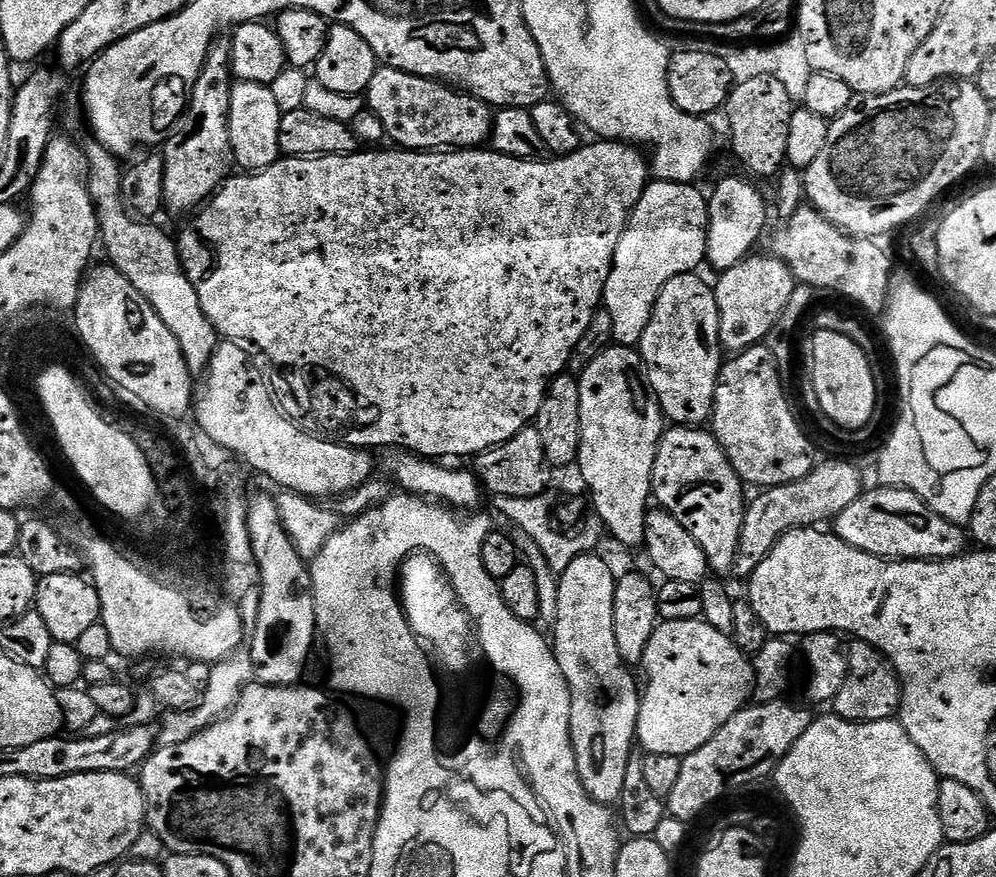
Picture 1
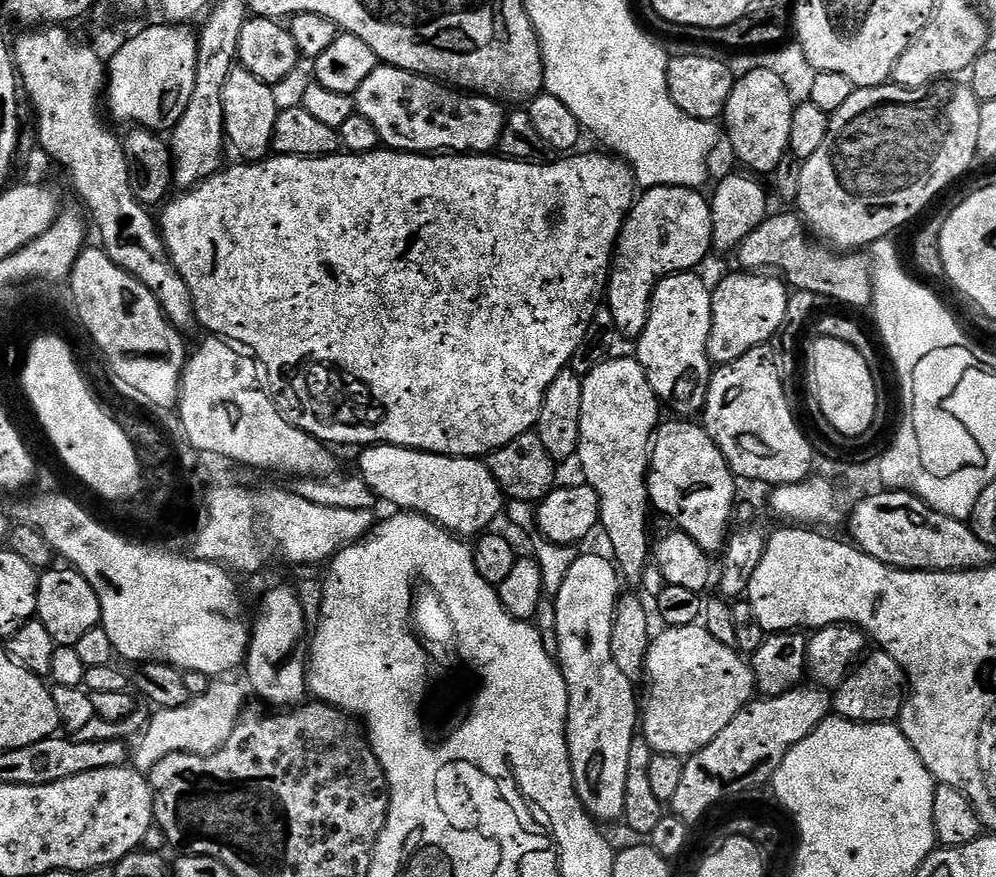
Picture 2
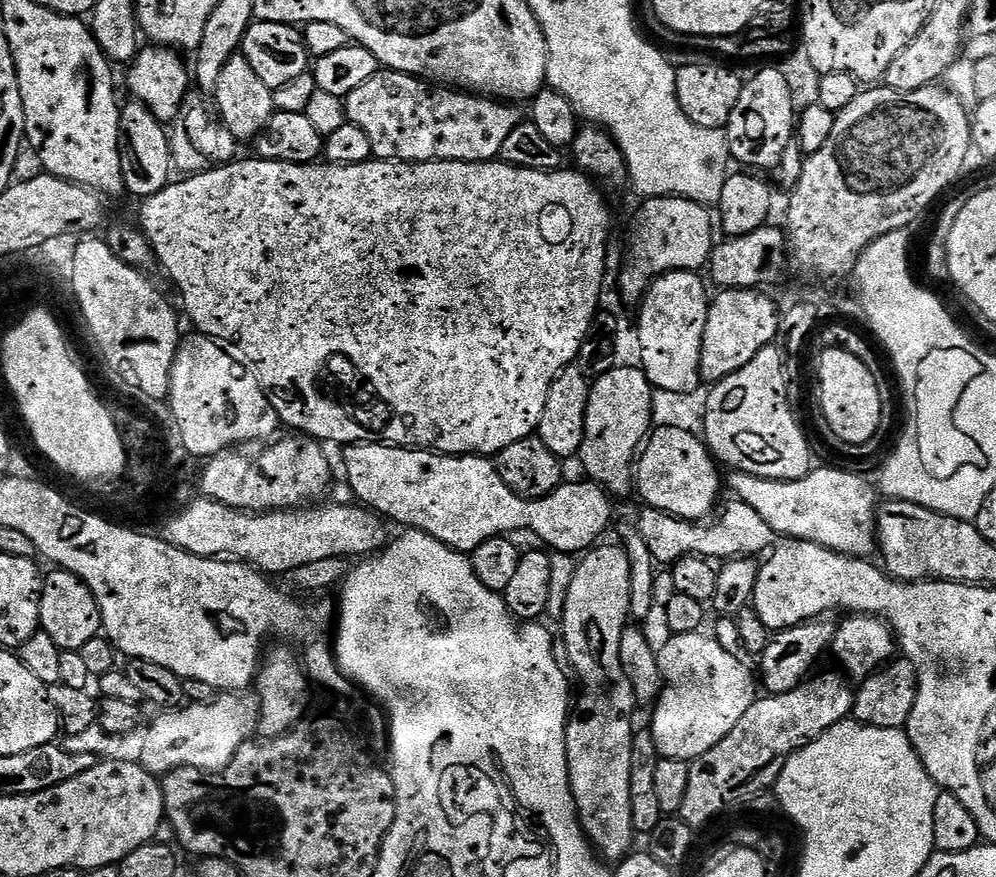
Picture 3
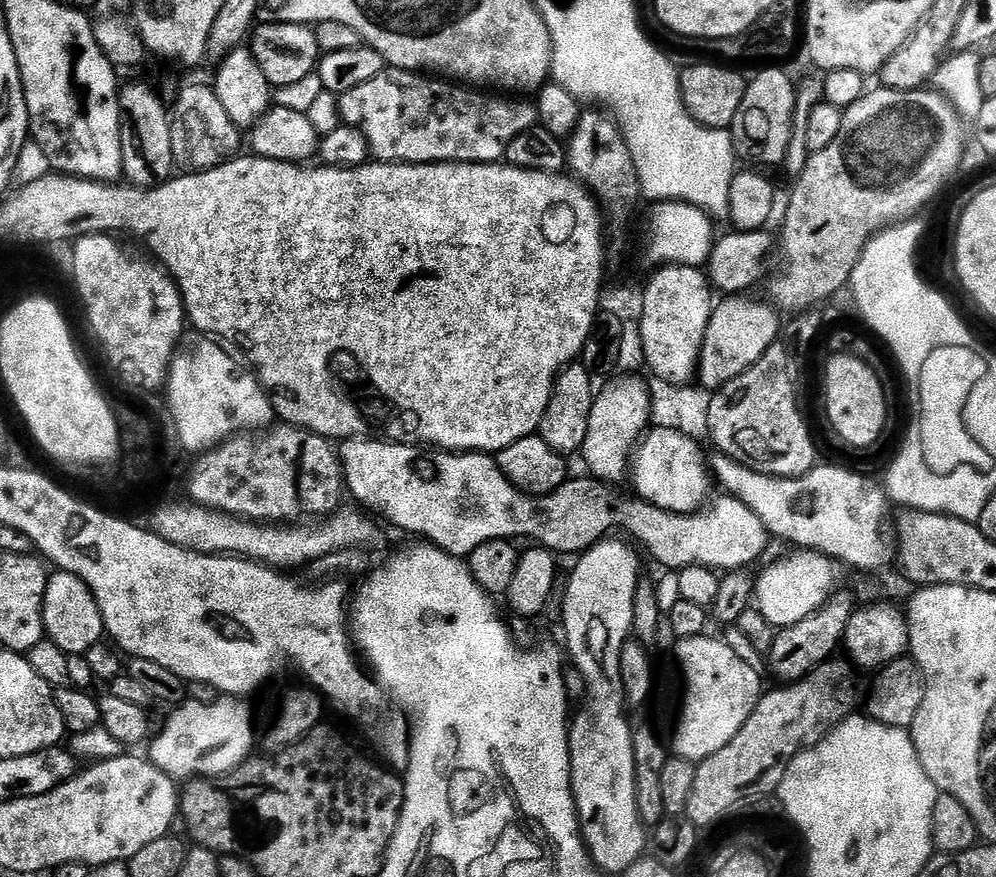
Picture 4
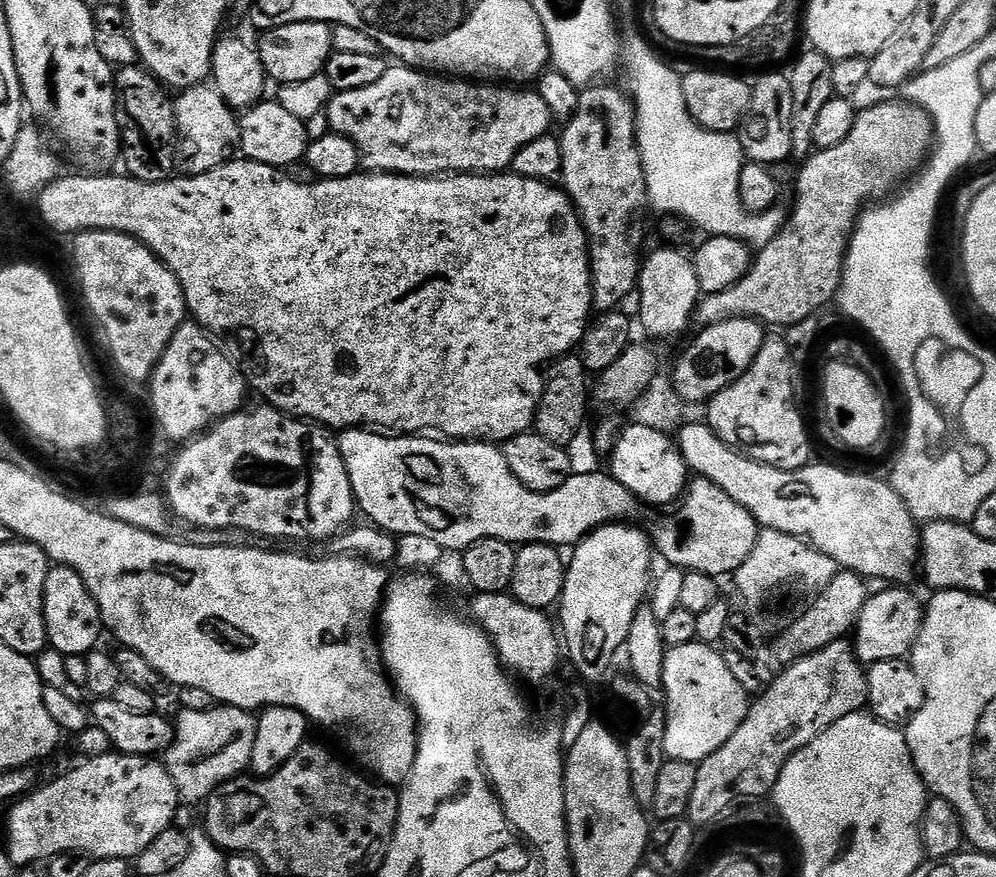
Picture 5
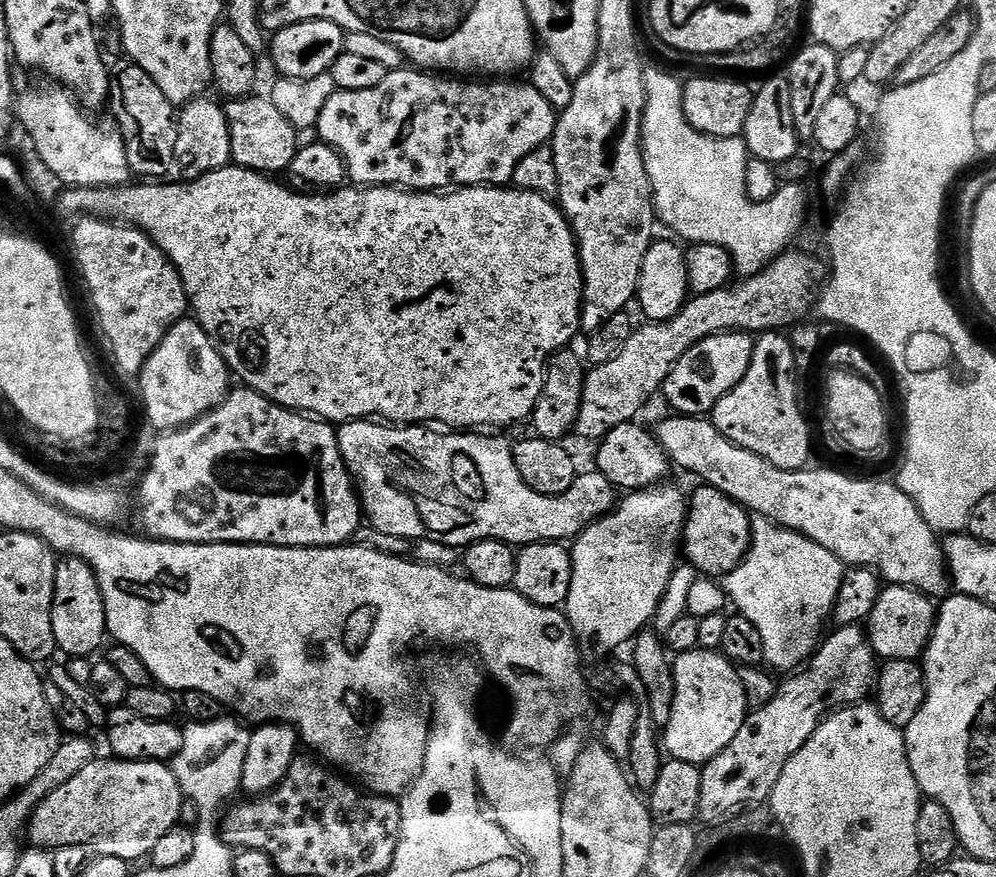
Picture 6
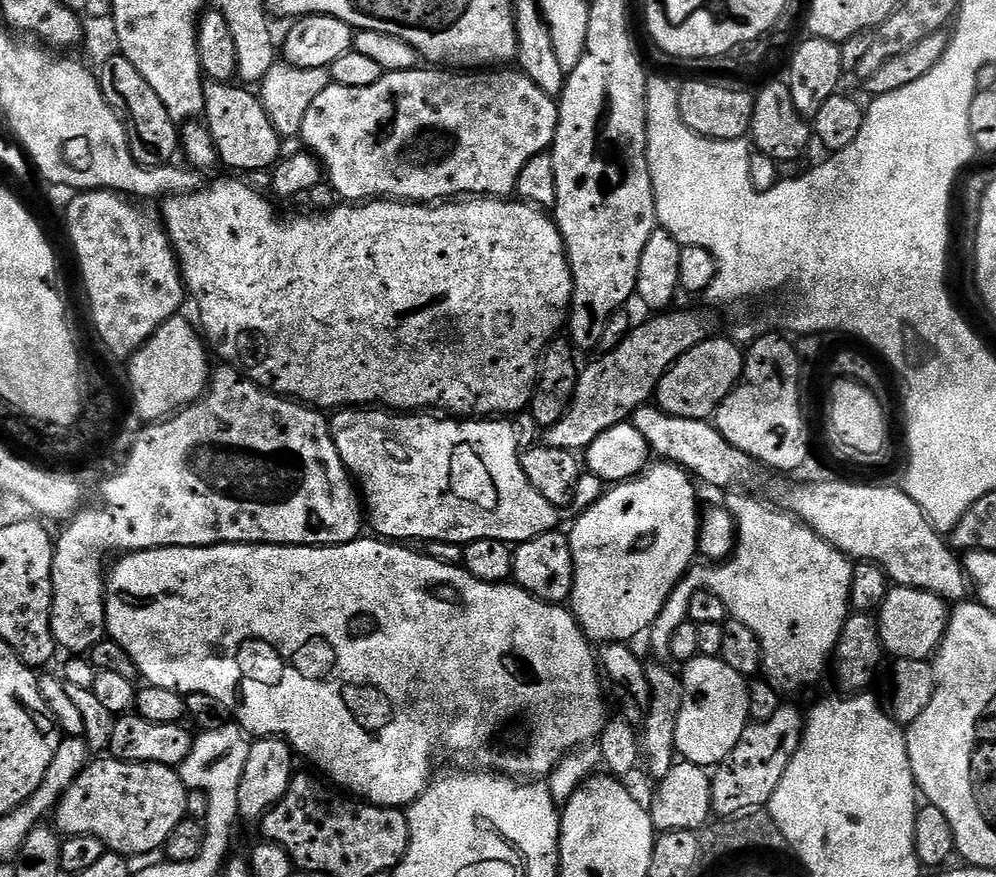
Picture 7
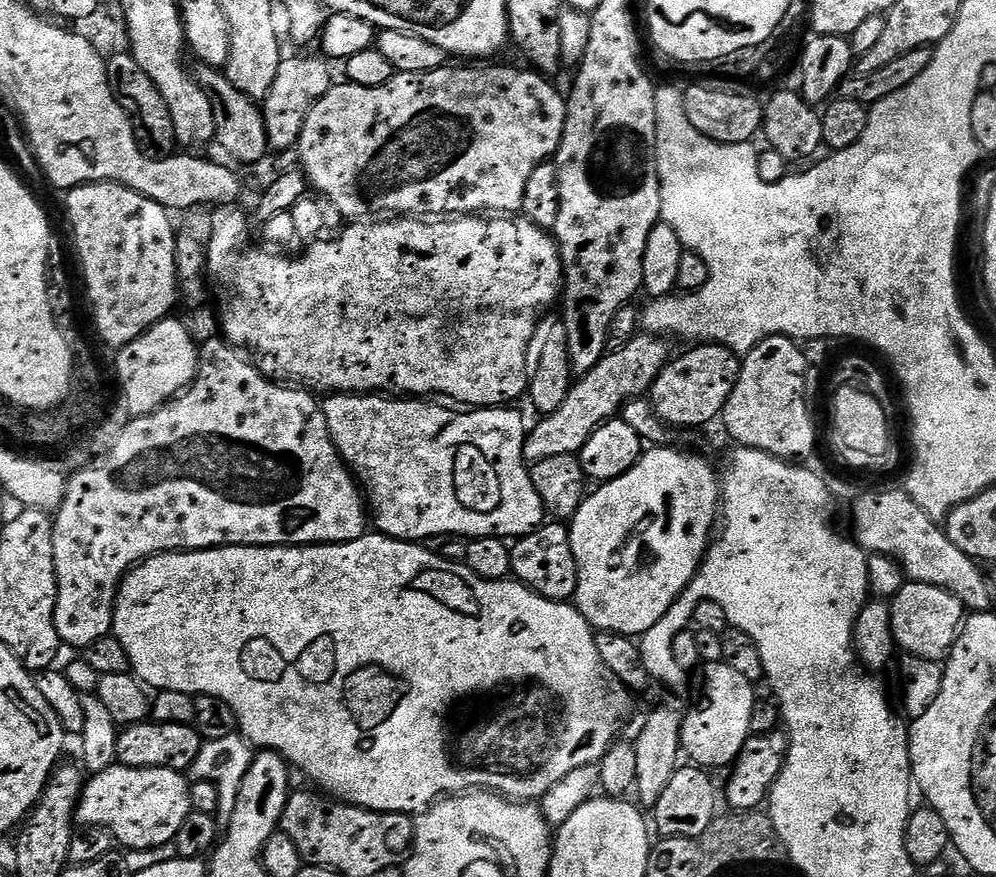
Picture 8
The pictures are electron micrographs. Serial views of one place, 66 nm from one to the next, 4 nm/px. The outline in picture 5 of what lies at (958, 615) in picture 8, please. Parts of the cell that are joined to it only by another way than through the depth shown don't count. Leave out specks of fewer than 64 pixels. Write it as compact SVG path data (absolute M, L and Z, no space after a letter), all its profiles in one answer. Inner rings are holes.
M888 586L885 592L869 595L854 629L854 647L860 663L867 666L878 662L905 659L916 644L920 626L924 621L922 604L919 604L904 586Z

